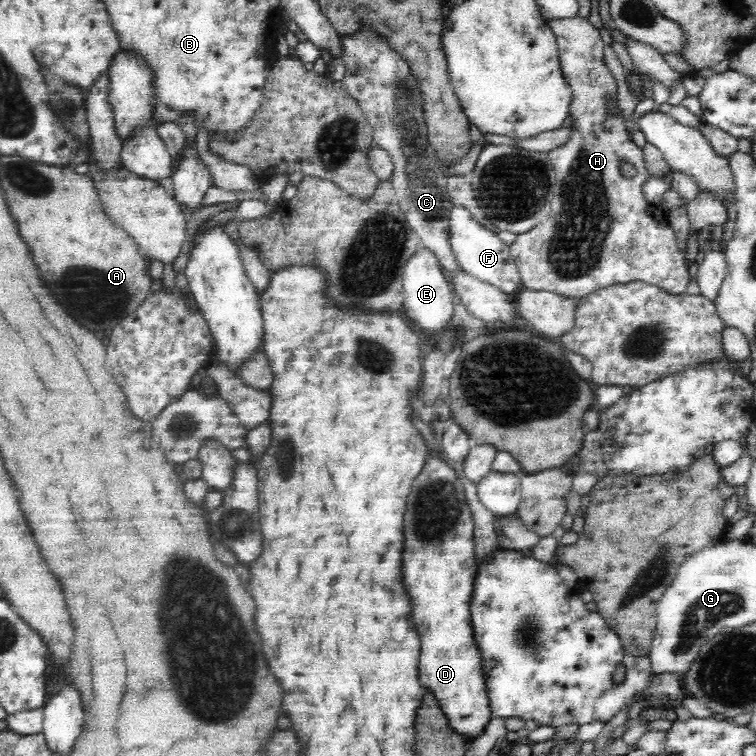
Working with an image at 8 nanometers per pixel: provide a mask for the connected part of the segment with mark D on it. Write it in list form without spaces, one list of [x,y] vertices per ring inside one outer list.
[[[429,455],[420,474],[414,479],[414,486],[408,496],[408,510],[404,514],[404,586],[412,602],[412,624],[421,640],[419,656],[419,677],[421,685],[440,703],[442,713],[448,718],[454,733],[476,738],[478,732],[487,729],[491,721],[485,676],[482,670],[481,654],[473,637],[469,602],[473,595],[473,582],[477,575],[477,558],[473,530],[475,527],[471,508],[466,502],[465,490],[450,465]]]

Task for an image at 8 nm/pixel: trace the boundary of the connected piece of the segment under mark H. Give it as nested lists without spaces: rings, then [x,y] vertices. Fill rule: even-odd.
[[[580,16],[574,21],[548,19],[547,25],[555,34],[563,75],[573,92],[566,124],[569,140],[547,153],[557,180],[552,186],[550,215],[530,231],[518,235],[509,247],[520,273],[521,289],[548,291],[580,299],[606,286],[641,281],[658,286],[669,294],[685,293],[692,274],[689,274],[685,258],[676,243],[675,231],[668,226],[662,228],[646,214],[648,202],[644,200],[642,185],[649,174],[642,149],[628,138],[622,115],[610,116],[606,109],[606,94],[616,94],[616,81],[610,69],[604,66],[604,41],[600,31]],[[626,163],[634,167],[634,176],[630,178],[621,171]]]

